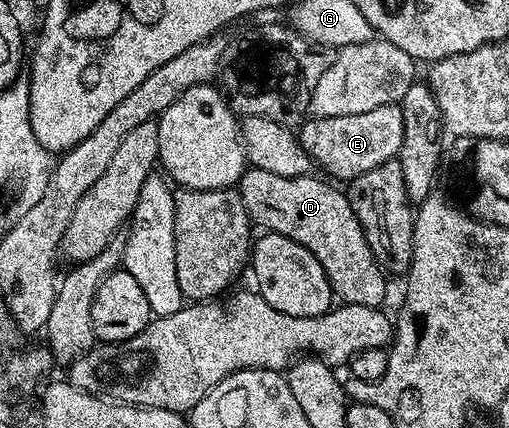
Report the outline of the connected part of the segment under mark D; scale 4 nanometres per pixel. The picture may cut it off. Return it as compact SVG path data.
M249 166L240 177L238 190L242 197L242 205L246 209L249 220L257 228L265 232L277 231L279 235L290 237L298 245L302 245L322 265L326 277L332 286L333 296L341 304L353 303L379 308L384 299L385 272L377 263L374 253L370 253L370 245L366 241L366 233L362 233L362 225L358 225L358 217L354 217L354 209L350 205L347 194L340 191L331 182L323 183L320 179L312 179L311 174L298 177L278 176L277 173Z

